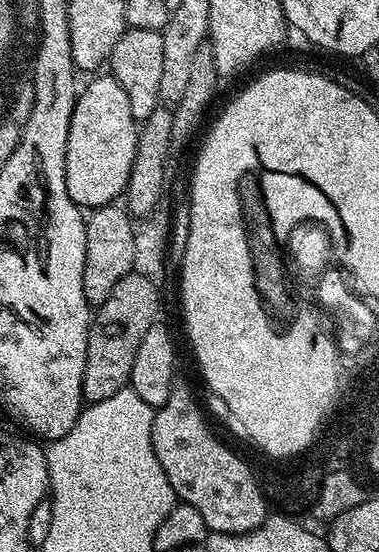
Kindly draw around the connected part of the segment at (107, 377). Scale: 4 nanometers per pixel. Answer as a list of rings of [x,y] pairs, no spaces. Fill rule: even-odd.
[[[133,271],[125,275],[125,279],[121,279],[113,291],[109,291],[109,299],[105,299],[94,310],[91,329],[87,332],[83,372],[84,402],[109,399],[109,395],[117,395],[117,391],[128,388],[141,339],[159,317],[157,285],[145,274]]]

